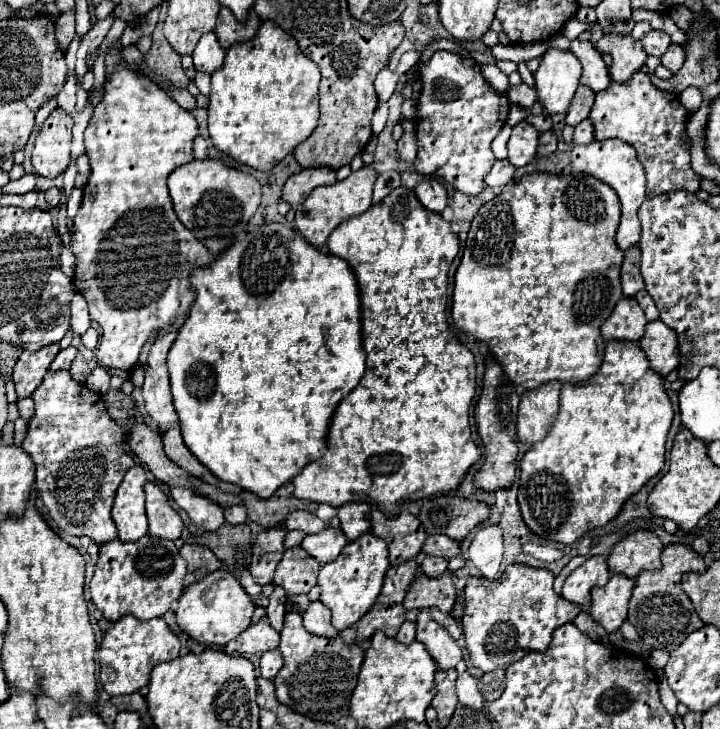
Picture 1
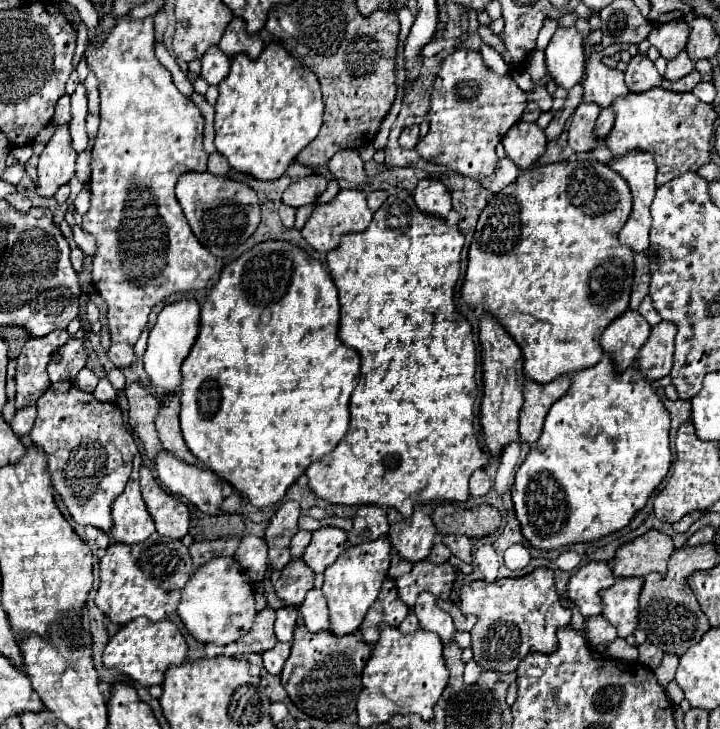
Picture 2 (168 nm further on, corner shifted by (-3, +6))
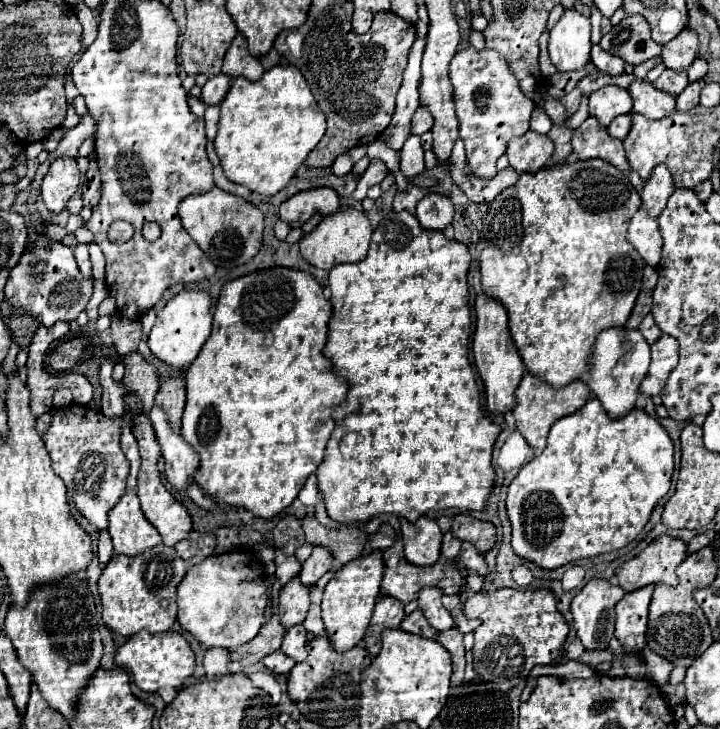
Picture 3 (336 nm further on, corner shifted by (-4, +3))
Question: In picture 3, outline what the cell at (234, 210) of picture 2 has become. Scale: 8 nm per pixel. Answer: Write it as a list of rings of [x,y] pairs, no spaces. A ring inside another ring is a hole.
[[[214,187],[206,195],[184,199],[180,203],[180,219],[184,229],[190,233],[192,239],[198,241],[198,245],[210,257],[210,261],[224,269],[234,269],[238,265],[244,265],[258,253],[262,245],[262,233],[264,233],[262,211],[256,205],[244,201],[242,197],[230,195],[218,187]]]

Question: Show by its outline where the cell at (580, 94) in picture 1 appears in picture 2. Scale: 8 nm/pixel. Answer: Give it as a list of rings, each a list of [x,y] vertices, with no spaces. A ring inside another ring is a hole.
[[[581,102],[577,110],[571,116],[571,128],[569,128],[569,146],[575,152],[589,152],[595,148],[595,134],[593,134],[593,124],[599,116],[601,108],[593,102]]]

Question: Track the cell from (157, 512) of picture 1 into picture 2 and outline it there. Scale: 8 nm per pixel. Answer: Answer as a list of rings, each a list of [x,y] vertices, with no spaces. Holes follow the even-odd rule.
[[[147,466],[141,468],[141,492],[147,504],[147,510],[155,520],[157,532],[161,536],[181,540],[189,530],[189,508],[181,500],[171,496],[157,482],[157,478]]]

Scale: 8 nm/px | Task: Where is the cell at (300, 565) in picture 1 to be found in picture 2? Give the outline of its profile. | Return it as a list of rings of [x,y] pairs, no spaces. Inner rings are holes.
[[[293,558],[283,568],[281,578],[275,584],[275,592],[285,604],[299,606],[305,594],[313,588],[313,580],[315,580],[315,574],[309,566],[305,566],[303,558]]]

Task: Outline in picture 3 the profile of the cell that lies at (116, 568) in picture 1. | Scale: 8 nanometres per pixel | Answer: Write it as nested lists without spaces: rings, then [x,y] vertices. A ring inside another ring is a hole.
[[[166,545],[154,547],[154,551],[144,551],[138,559],[114,555],[98,579],[104,625],[124,637],[132,637],[142,629],[148,633],[170,631],[178,613],[176,587],[186,575],[186,569],[186,561],[182,561],[176,551]]]

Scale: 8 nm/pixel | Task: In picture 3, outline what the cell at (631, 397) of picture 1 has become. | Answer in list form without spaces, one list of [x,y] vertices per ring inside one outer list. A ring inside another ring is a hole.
[[[590,399],[580,411],[576,411],[574,415],[568,415],[564,419],[558,419],[548,435],[548,445],[546,449],[536,455],[530,463],[526,463],[520,473],[514,477],[514,481],[508,487],[508,497],[506,497],[506,509],[508,509],[508,517],[512,523],[512,549],[518,557],[532,561],[534,565],[542,567],[542,569],[558,569],[562,565],[568,565],[572,561],[578,559],[588,559],[588,557],[596,557],[602,553],[610,553],[616,551],[624,545],[628,545],[648,523],[652,509],[656,507],[658,499],[662,499],[668,491],[670,491],[670,481],[672,481],[672,473],[674,473],[674,447],[672,447],[672,439],[670,435],[664,431],[664,427],[658,423],[658,419],[646,415],[644,411],[630,411],[624,419],[610,419],[606,415],[606,411],[602,409],[602,405],[598,403],[598,399]]]

